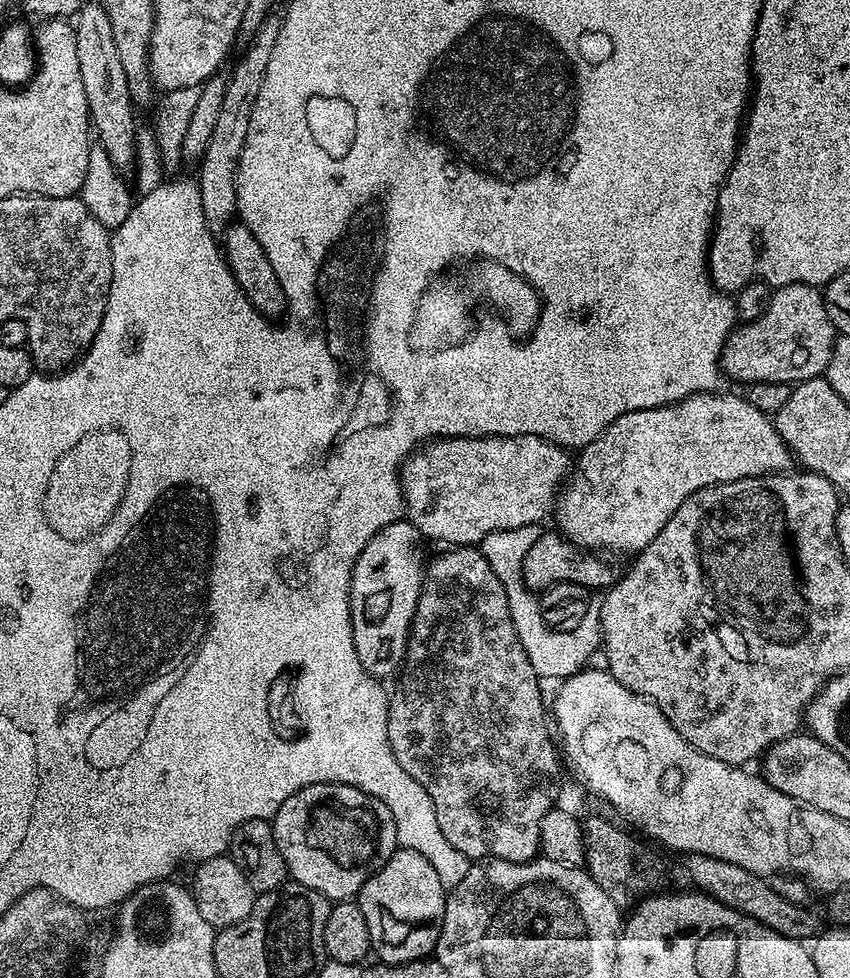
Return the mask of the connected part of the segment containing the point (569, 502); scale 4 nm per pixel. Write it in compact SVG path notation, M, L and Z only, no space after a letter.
M716 390L695 392L693 396L688 396L685 400L678 400L675 404L663 404L657 408L643 408L642 410L627 412L619 416L601 436L594 438L592 442L587 444L579 453L580 461L577 464L575 461L566 483L561 487L556 497L554 517L556 516L557 525L555 524L555 527L560 535L574 541L579 548L595 550L600 554L608 554L604 552L632 552L631 554L639 554L662 530L662 526L666 526L666 522L670 522L670 518L674 518L678 506L682 506L682 502L686 502L686 498L690 498L698 490L709 488L715 484L725 484L731 480L741 480L747 476L787 473L793 467L794 457L788 451L784 439L778 434L775 423L765 416L762 410L758 410L753 406L743 395L719 396L718 393L719 391Z

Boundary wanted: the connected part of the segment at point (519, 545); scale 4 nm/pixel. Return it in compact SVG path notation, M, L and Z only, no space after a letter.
M540 524L516 527L514 530L492 531L481 540L478 547L506 590L515 629L519 640L533 654L532 661L537 676L546 680L547 678L565 680L574 673L583 671L589 665L588 660L594 652L598 652L603 645L601 612L604 599L598 594L591 595L585 617L572 630L558 631L549 627L542 618L539 597L524 582L525 556L543 533L543 527Z

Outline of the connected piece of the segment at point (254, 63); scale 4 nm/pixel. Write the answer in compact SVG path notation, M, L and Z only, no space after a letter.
M282 6L273 8L255 32L254 38L247 43L245 47L247 50L238 64L233 65L215 129L198 162L200 174L197 174L196 181L199 186L199 197L202 198L203 216L208 222L208 228L213 232L224 231L237 215L236 172L241 162L242 150L245 148L254 104L258 94L261 93L266 69L270 64L270 55L273 53L273 46L277 44L278 35L285 24L286 12L287 9Z

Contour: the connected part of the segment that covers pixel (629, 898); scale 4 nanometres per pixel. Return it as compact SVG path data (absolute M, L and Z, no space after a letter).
M604 816L585 819L583 826L586 871L592 875L594 882L598 882L598 886L602 886L602 890L606 890L606 898L610 898L617 908L627 909L627 904L635 906L661 889L664 866L639 835L631 836L627 827L619 828Z

